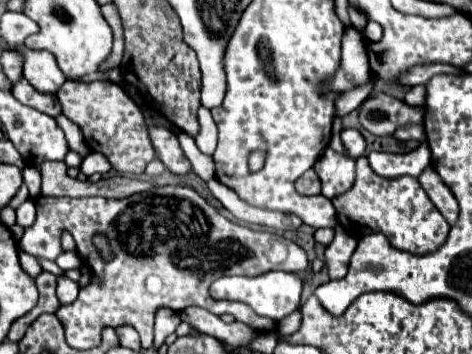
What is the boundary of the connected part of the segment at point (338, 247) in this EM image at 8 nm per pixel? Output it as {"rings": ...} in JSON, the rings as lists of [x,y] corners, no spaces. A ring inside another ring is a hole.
{"rings":[[[341,224],[335,226],[335,238],[333,242],[325,248],[325,264],[329,268],[329,278],[331,280],[341,280],[347,274],[349,258],[357,246],[357,238],[347,234]]]}

